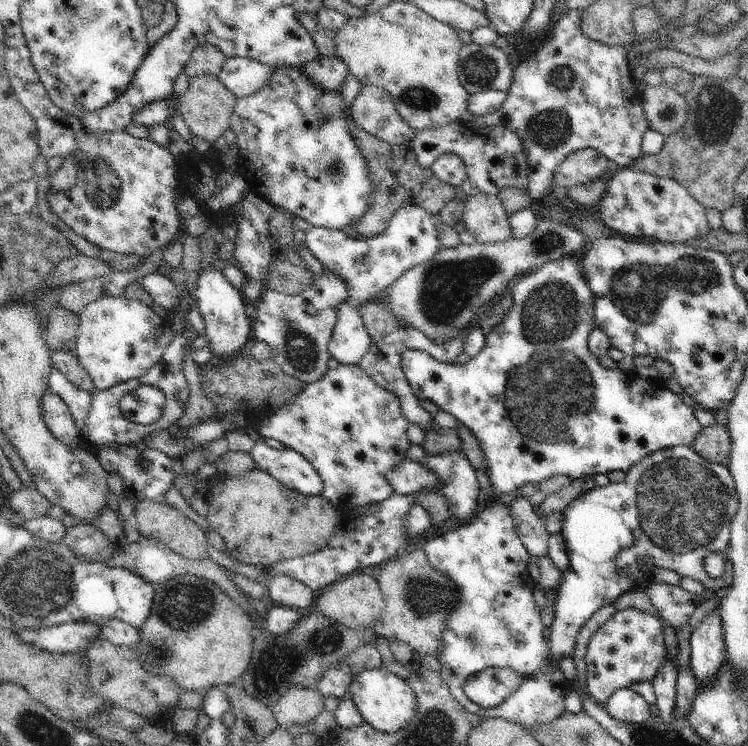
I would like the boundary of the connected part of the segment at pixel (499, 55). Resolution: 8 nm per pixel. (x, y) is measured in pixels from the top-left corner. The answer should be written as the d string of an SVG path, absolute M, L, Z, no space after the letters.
M494 44L462 47L458 59L458 82L469 92L483 90L508 92L513 82L515 67L504 51Z

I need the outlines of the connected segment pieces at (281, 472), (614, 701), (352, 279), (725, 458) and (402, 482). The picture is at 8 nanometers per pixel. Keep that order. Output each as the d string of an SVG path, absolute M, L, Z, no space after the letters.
M258 442L249 455L259 469L268 472L288 488L305 495L322 494L322 477L316 468L295 450L286 447L278 450L264 442Z
M628 687L616 690L603 705L618 722L644 724L651 717L648 702Z
M412 202L402 206L392 216L388 228L382 234L370 238L354 238L344 233L342 229L313 226L305 233L304 245L325 269L330 269L330 272L346 282L348 300L359 307L376 300L404 272L426 260L432 260L440 252L443 246L440 246L438 240L437 223L435 216Z
M714 423L708 427L702 427L702 432L698 434L698 438L691 446L702 458L712 463L728 466L732 436L727 426Z
M402 460L396 468L385 474L388 484L396 494L412 494L420 488L442 488L442 480L432 470L413 460Z

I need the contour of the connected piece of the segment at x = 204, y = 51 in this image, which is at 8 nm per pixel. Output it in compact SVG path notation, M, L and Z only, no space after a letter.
M201 44L196 50L192 51L190 60L188 60L183 72L188 74L191 80L202 74L210 74L217 77L222 72L226 59L226 54L213 44Z

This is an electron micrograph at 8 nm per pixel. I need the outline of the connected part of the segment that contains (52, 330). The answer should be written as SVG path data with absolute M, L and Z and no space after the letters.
M55 306L50 312L48 321L45 323L45 340L52 353L58 352L59 350L71 353L75 352L80 322L78 316L79 314L74 314L74 312L70 312L70 310L60 306Z

